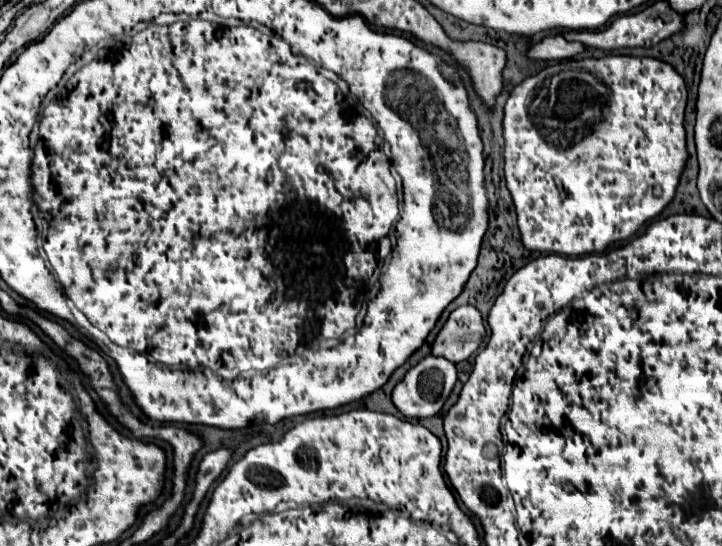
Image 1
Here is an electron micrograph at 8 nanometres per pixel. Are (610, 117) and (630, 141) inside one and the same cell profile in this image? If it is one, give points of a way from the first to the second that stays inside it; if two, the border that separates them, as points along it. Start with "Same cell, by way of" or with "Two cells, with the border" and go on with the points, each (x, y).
Same cell, by way of (631, 127), (634, 139)

